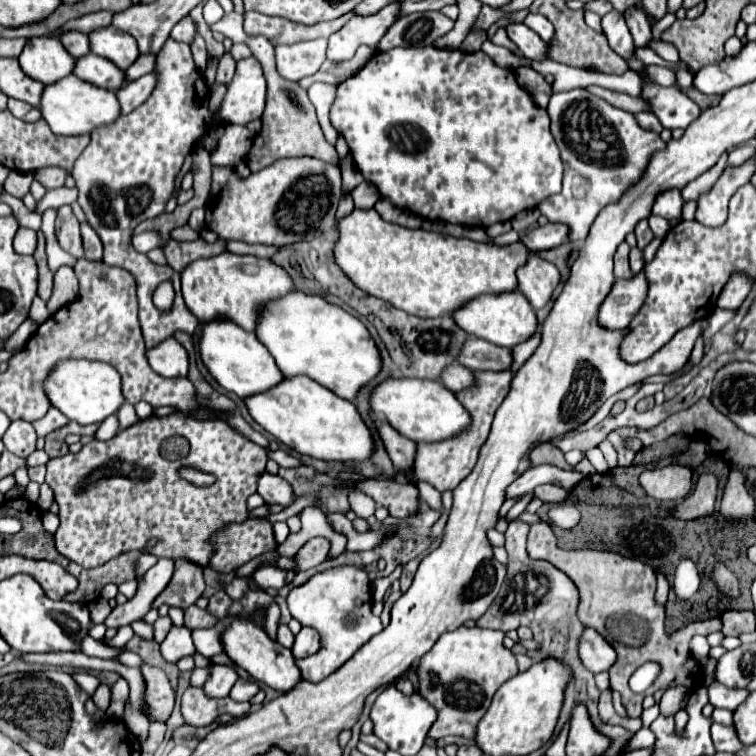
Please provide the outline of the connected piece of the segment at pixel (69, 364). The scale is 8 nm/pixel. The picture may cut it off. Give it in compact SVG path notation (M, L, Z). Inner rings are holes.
M91 360L59 362L59 366L55 366L43 388L47 390L51 406L61 410L69 420L75 420L79 424L103 422L107 416L115 414L119 406L125 402L121 394L121 376L107 362L91 362Z

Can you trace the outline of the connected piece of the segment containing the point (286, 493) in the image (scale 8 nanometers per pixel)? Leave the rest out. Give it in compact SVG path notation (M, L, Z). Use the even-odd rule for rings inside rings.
M263 472L259 476L259 482L257 482L257 492L261 494L261 498L265 500L265 504L281 504L281 506L289 506L295 498L293 498L293 492L291 492L291 486L279 478L279 476L273 476L269 472Z

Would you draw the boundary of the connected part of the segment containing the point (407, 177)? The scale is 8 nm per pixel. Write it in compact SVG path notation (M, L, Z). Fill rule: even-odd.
M409 46L409 48L393 48L387 52L377 52L371 60L351 78L339 84L337 98L331 106L331 124L341 138L345 138L351 158L363 178L377 186L379 194L391 200L395 206L405 208L417 216L427 220L441 220L451 224L465 224L465 226L479 226L487 228L495 222L507 222L523 210L537 208L539 202L545 198L559 194L561 178L563 178L563 162L559 156L559 148L549 132L549 116L547 110L539 108L531 94L517 84L515 72L507 68L499 68L483 50L479 52L461 52L461 50L439 50L435 46Z

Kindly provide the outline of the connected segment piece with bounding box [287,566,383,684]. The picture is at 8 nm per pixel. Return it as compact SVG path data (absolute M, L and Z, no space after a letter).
M353 566L333 568L313 576L307 584L291 590L287 604L291 616L299 620L301 626L315 628L321 634L323 648L305 660L295 660L301 678L313 684L339 670L369 638L383 630L381 620L371 614L371 580L367 572Z

